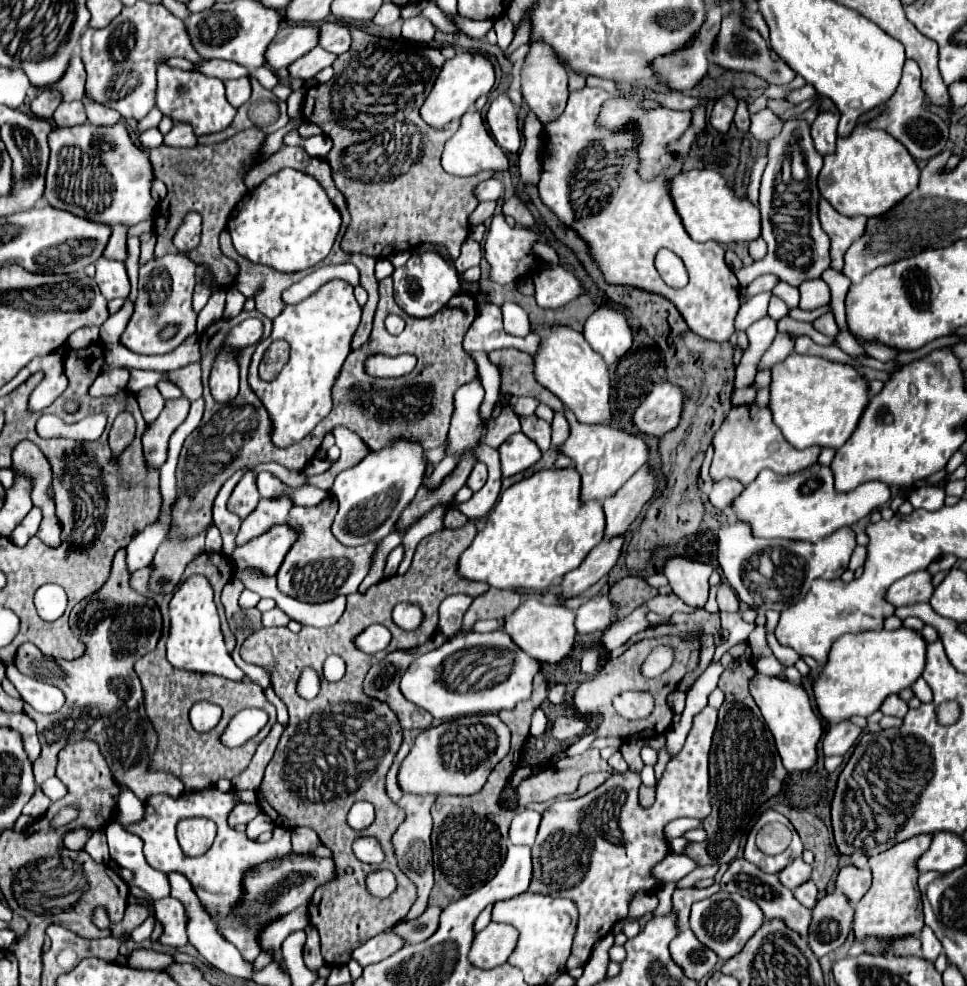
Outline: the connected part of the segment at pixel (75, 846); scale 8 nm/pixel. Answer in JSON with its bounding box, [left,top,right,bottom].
[63,828,91,851]

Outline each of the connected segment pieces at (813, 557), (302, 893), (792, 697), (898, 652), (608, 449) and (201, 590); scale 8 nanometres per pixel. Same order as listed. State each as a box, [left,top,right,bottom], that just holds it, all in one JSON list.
[[719,523,855,611],[217,857,333,963],[749,673,823,773],[813,629,925,725],[559,411,647,501],[167,575,245,679]]

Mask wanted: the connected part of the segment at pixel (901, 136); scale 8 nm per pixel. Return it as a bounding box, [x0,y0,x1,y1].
[865,59,949,161]

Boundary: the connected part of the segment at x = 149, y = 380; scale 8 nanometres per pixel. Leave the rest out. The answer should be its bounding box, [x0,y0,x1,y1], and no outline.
[127,367,165,393]

